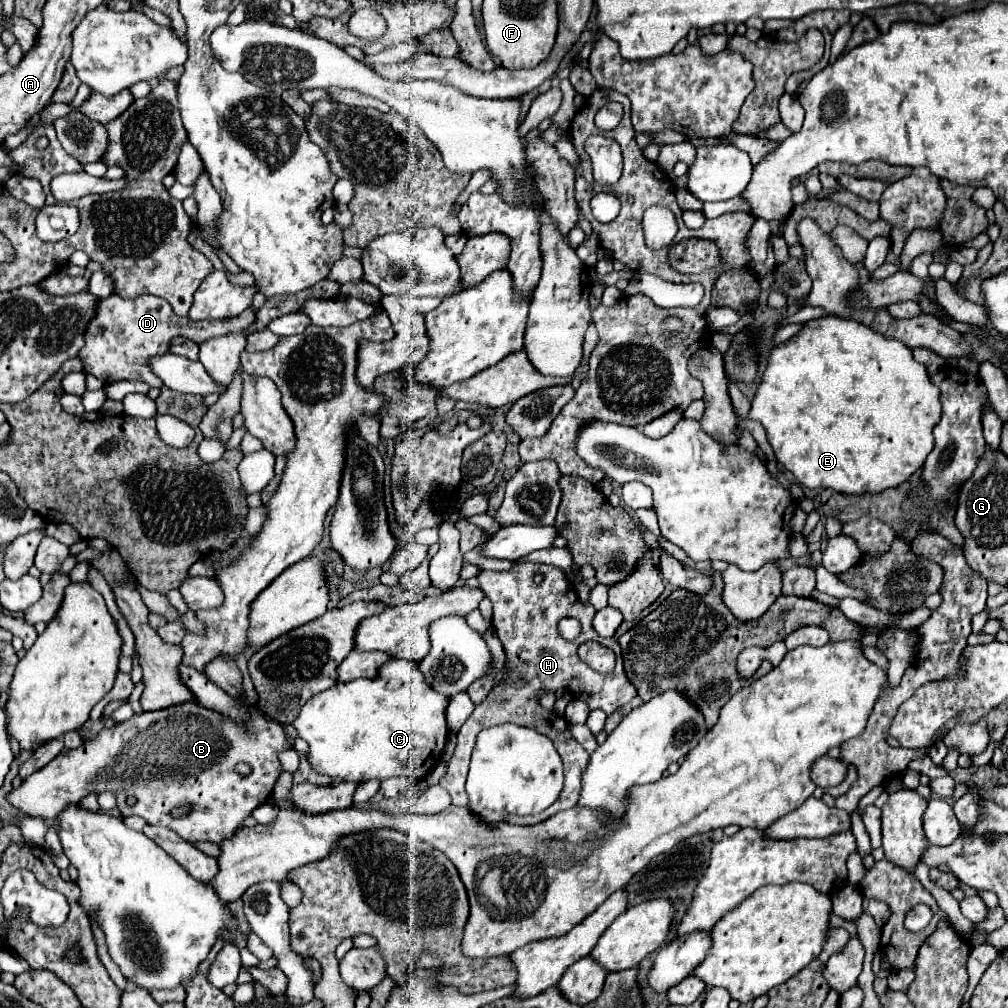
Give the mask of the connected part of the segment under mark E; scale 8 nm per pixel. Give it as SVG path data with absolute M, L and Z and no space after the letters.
M828 315L804 323L796 337L770 351L768 367L752 399L748 417L764 425L776 459L800 485L860 495L898 487L920 469L934 447L932 429L940 419L940 401L926 367L912 357L912 351L904 343L886 339L854 319Z

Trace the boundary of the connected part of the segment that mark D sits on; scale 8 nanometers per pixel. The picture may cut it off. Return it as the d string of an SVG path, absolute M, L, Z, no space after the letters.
M110 295L106 299L100 299L96 317L90 321L86 331L86 345L82 347L78 357L84 361L84 371L92 373L104 383L130 379L146 381L150 387L160 387L160 377L156 377L152 369L148 369L146 361L158 357L160 353L168 353L168 345L174 337L190 335L192 341L202 343L210 337L246 329L248 325L252 325L252 321L256 321L254 307L248 307L244 313L240 313L240 317L232 317L232 321L190 321L188 317L178 317L168 305L168 301L154 295L142 295L136 299L122 299L118 295Z

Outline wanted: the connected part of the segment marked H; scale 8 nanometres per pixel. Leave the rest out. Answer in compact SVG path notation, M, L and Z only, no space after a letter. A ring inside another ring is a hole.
M518 563L510 571L480 571L478 581L480 589L486 593L486 597L492 601L494 607L492 625L506 651L506 671L500 683L496 683L494 689L486 695L486 699L476 705L474 713L458 731L458 743L454 755L448 761L446 775L440 779L440 785L450 793L452 805L456 807L468 807L464 781L468 773L470 753L476 743L476 735L482 729L502 723L516 723L532 727L546 735L546 709L542 709L538 701L540 691L566 689L570 693L576 693L576 697L580 697L582 701L586 701L592 711L602 709L606 715L614 713L616 709L620 709L622 705L626 705L630 699L636 697L636 687L628 683L624 671L618 639L616 637L602 639L592 629L592 617L596 615L596 609L590 603L582 603L578 599L574 583L568 581L568 577L558 567L544 563ZM536 573L544 575L544 581L540 585L532 583L532 577ZM562 617L580 619L582 633L578 639L564 641L558 635L556 625ZM586 641L598 641L600 645L616 651L616 669L610 675L600 675L578 659L576 651Z

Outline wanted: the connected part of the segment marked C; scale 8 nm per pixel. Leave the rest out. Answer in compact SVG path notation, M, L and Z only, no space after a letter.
M390 659L374 679L338 683L310 697L292 725L310 745L310 765L320 775L358 783L388 777L422 779L442 759L448 737L448 703L448 697L442 697L424 681L418 663Z

